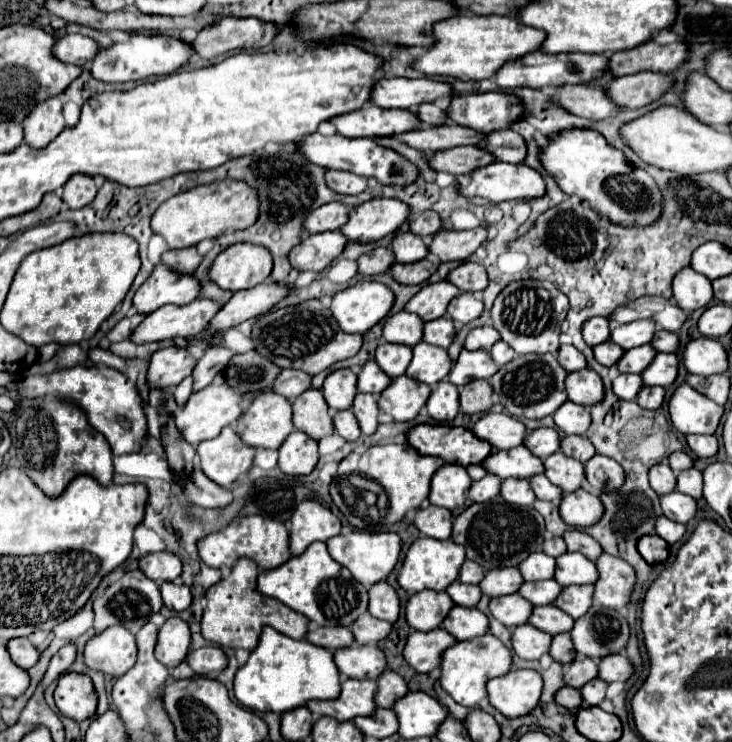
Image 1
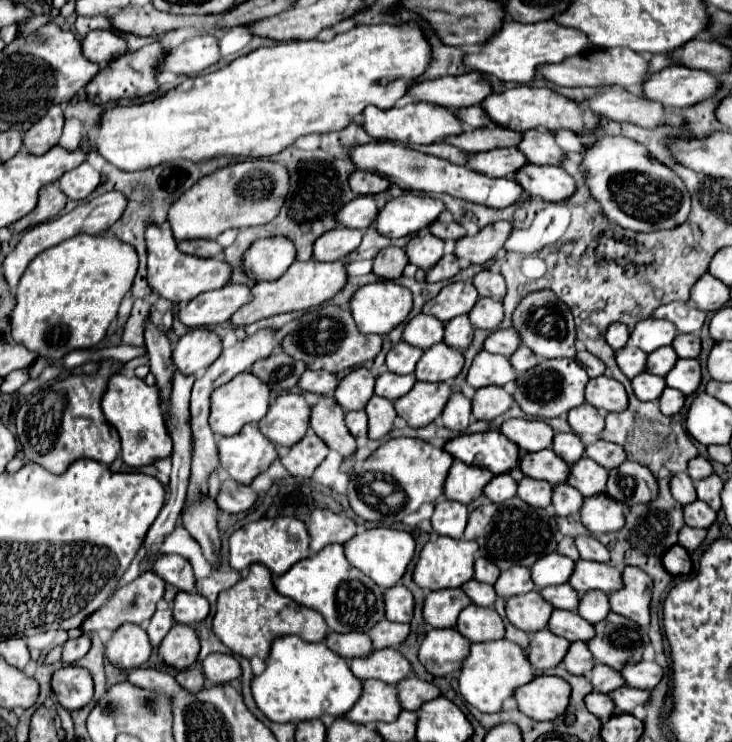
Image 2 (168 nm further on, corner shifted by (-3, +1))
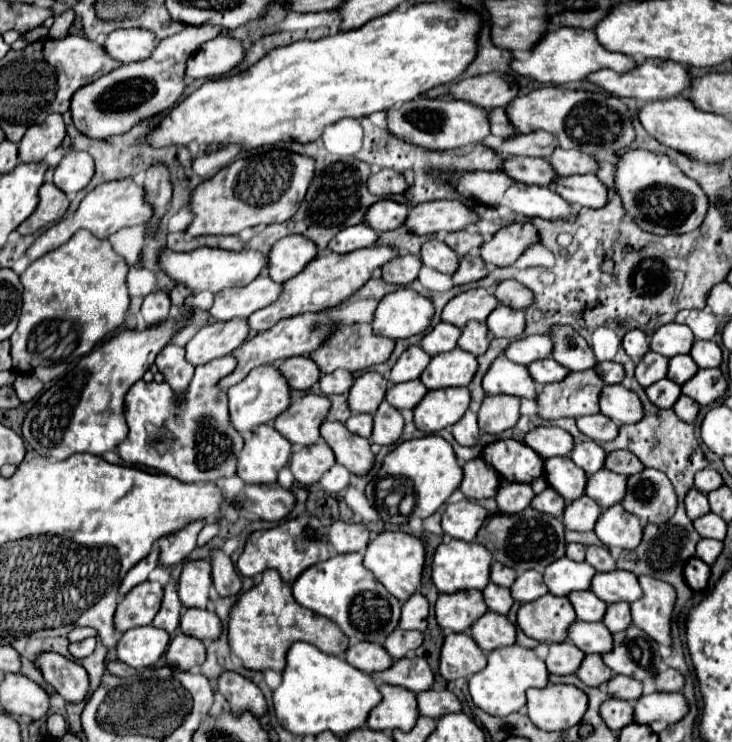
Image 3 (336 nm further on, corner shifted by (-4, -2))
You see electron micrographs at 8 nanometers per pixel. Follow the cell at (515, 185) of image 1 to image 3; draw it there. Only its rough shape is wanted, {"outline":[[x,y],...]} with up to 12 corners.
{"outline":[[595,174],[559,176],[551,188],[573,206],[601,208]]}

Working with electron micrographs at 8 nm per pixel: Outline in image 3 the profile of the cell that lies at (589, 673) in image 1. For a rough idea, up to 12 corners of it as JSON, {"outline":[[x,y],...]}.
{"outline":[[615,674],[605,682],[613,698],[635,702],[643,686],[635,678]]}

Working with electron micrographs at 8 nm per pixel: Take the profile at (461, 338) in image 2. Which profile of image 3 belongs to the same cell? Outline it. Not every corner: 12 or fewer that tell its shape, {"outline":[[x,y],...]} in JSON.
{"outline":[[467,322],[457,346],[475,356],[489,346],[483,322]]}

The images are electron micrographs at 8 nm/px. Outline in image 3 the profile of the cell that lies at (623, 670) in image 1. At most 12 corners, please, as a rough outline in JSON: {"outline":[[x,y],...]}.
{"outline":[[667,668],[655,678],[659,692],[679,692],[683,674]]}

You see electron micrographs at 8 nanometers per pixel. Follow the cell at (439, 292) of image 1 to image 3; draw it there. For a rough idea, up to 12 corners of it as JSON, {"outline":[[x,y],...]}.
{"outline":[[471,288],[447,302],[441,320],[463,328],[485,322],[497,298]]}

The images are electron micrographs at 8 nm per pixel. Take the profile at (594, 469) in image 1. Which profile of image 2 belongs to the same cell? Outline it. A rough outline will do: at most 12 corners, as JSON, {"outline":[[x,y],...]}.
{"outline":[[626,461],[610,471],[606,493],[632,507],[656,499],[648,467]]}

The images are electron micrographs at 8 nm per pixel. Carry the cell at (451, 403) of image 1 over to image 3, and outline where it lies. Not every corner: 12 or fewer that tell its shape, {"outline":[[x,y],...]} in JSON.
{"outline":[[467,410],[453,424],[453,436],[461,446],[479,440],[477,414]]}

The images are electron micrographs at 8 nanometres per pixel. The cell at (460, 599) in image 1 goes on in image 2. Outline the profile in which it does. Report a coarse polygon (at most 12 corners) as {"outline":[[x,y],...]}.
{"outline":[[476,579],[462,585],[474,605],[492,607],[496,591],[488,583]]}

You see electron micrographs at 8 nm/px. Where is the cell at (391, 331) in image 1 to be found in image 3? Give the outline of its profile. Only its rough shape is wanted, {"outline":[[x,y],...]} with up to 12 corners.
{"outline":[[439,322],[419,346],[431,356],[455,348],[461,330]]}

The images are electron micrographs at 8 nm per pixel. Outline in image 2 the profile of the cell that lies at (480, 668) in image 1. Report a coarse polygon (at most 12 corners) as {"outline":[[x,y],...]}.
{"outline":[[508,639],[476,643],[460,671],[462,697],[482,713],[536,677]]}

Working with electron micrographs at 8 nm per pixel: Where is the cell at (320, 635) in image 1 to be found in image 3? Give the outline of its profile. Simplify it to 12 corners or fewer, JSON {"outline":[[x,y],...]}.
{"outline":[[359,642],[343,658],[371,674],[391,666],[391,656],[375,642]]}

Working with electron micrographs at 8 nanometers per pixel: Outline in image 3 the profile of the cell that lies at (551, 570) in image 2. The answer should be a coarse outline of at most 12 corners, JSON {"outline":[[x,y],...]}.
{"outline":[[561,558],[545,568],[553,596],[587,590],[597,570]]}

